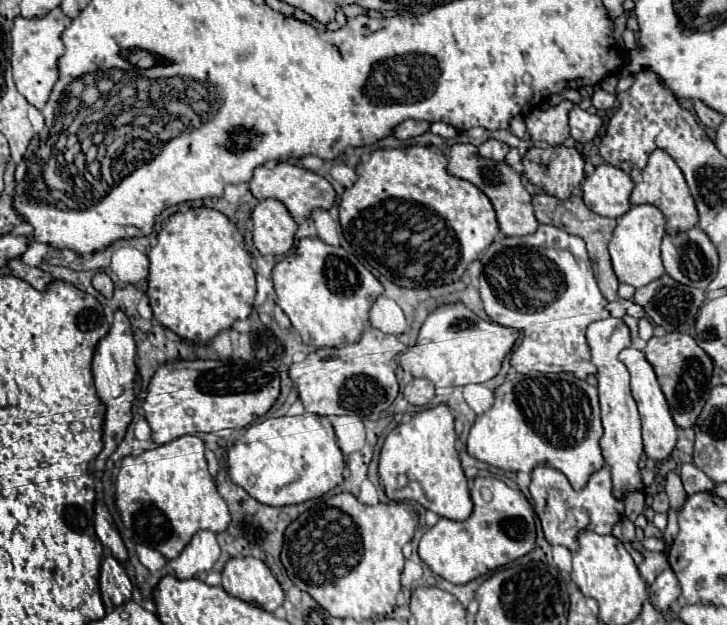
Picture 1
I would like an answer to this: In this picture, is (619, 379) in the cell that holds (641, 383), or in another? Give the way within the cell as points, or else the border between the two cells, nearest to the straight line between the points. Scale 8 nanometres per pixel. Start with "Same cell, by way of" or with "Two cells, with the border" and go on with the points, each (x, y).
Two cells, with the border (633, 345), (631, 348), (622, 350), (618, 358), (630, 373), (631, 393), (636, 401), (639, 417), (641, 418), (643, 451)

